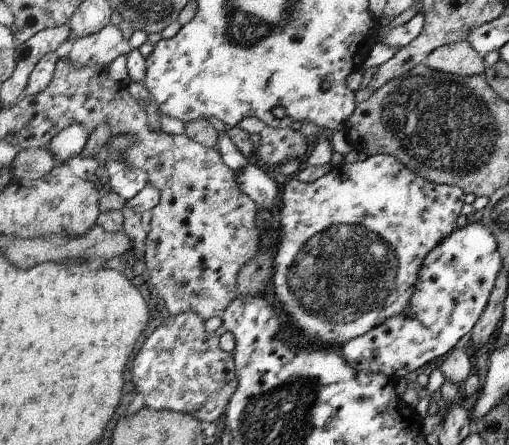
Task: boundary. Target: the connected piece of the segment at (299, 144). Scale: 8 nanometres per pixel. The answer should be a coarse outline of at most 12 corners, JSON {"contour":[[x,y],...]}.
{"contour":[[255,117],[239,127],[259,134],[255,162],[275,174],[307,150],[301,131],[267,126]]}

